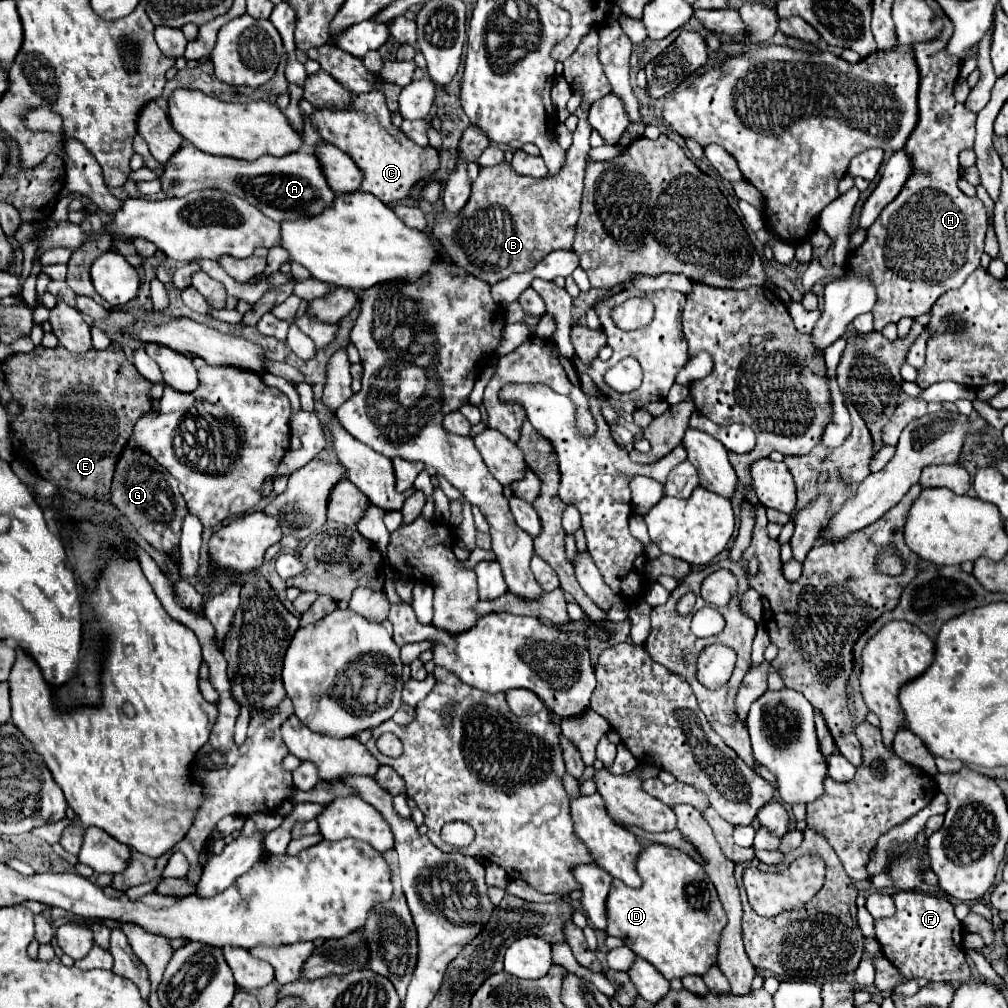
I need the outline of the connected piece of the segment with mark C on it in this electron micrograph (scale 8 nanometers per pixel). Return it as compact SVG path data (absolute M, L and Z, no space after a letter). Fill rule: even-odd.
M380 84L368 94L354 94L354 104L348 110L316 110L312 122L324 142L346 152L364 172L362 190L374 194L384 204L408 198L420 180L430 180L438 170L440 160L434 148L422 148L408 140L390 120Z

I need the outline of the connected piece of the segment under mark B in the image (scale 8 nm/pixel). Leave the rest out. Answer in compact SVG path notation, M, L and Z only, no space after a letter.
M582 102L574 116L578 118L578 128L574 132L574 144L566 154L566 166L560 176L552 178L546 176L542 180L530 178L530 176L520 176L516 174L510 164L498 164L490 168L480 168L478 178L472 184L472 194L470 200L466 202L464 210L458 214L436 214L432 234L442 242L442 248L448 256L448 260L460 268L464 268L468 274L488 282L490 286L506 280L510 274L532 270L544 256L558 248L572 248L574 234L576 234L576 222L580 216L580 200L582 200L582 182L584 182L584 168L586 168L586 158L590 152L590 134L592 126L588 122L588 110L590 104Z

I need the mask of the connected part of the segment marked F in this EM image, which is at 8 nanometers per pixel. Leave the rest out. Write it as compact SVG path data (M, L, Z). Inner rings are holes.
M898 892L892 898L896 902L896 914L876 920L876 938L884 956L906 980L926 978L928 982L966 982L970 978L970 968L962 948L964 928L954 916L954 906L946 898L920 892Z

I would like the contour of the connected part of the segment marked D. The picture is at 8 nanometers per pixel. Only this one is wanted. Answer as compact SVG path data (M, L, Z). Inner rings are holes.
M652 844L640 854L638 874L644 880L640 890L620 880L612 882L606 934L622 938L636 956L648 960L666 980L690 974L704 976L716 964L720 934L728 924L708 874L686 852L662 844Z

